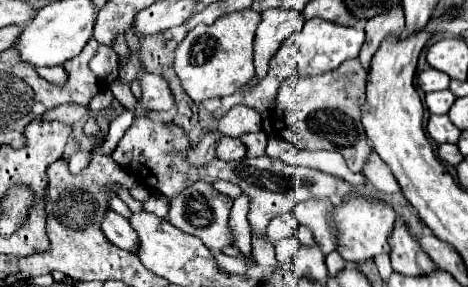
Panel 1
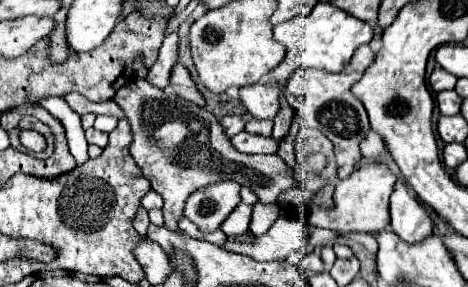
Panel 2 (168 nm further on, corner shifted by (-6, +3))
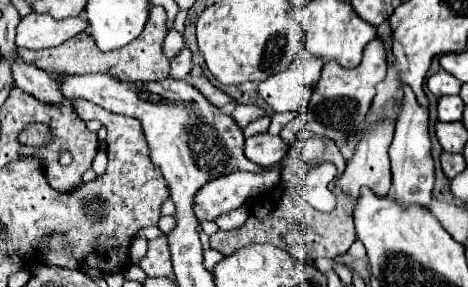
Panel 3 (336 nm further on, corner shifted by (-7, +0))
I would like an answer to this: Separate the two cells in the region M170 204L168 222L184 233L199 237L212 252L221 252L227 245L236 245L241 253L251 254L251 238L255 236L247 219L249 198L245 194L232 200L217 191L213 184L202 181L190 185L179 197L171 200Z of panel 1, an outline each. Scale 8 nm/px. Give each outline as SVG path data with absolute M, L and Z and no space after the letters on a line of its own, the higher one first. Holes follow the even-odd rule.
M205 181L193 183L183 193L180 193L179 197L171 200L170 204L168 222L184 233L199 237L204 246L211 249L212 252L221 252L223 247L233 245L229 229L229 216L233 200L217 191L213 184Z
M245 194L233 199L233 206L229 216L229 229L232 234L233 245L243 254L251 254L251 238L255 237L253 229L247 219L249 213L249 198Z

